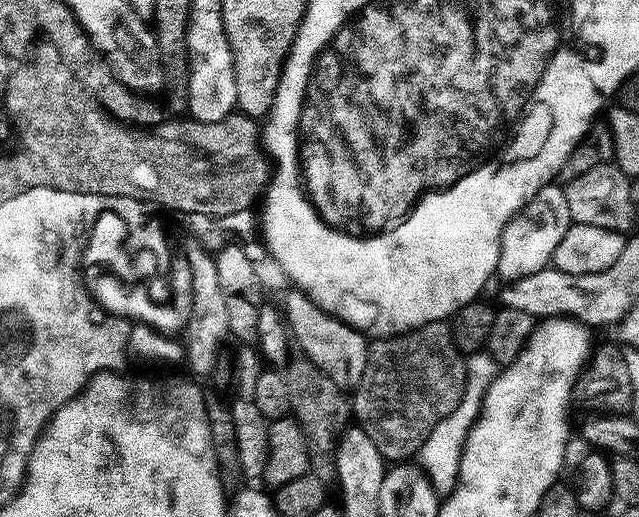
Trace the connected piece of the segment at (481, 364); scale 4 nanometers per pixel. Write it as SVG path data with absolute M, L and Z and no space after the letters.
M476 351L465 357L465 388L457 408L431 430L420 450L421 463L432 481L437 493L447 496L456 486L457 472L461 462L461 450L465 444L469 428L473 425L480 411L485 392L498 373L498 363L488 355L487 351Z

